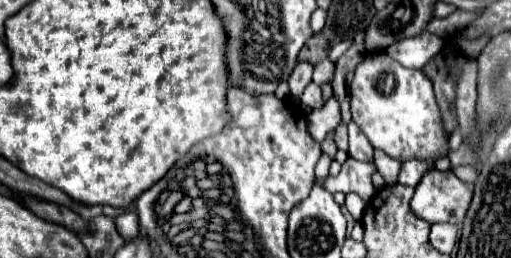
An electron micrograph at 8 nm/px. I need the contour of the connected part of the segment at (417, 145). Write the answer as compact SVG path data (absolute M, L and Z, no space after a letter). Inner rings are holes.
M384 51L368 53L356 67L356 75L352 81L352 119L360 125L362 133L368 137L374 149L382 149L398 161L442 157L448 151L448 137L442 129L440 107L434 97L432 81L420 69L406 69L398 65L398 61L390 59Z

